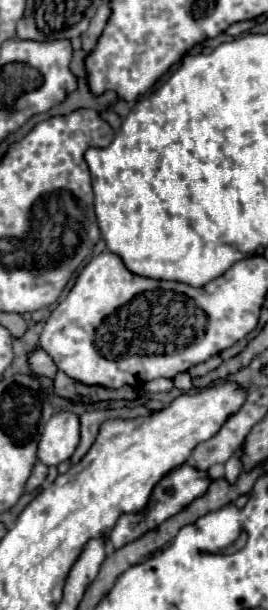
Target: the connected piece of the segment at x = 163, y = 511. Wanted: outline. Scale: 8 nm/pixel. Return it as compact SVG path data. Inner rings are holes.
M185 462L185 464L177 466L175 470L171 470L169 474L165 474L159 480L159 484L151 492L151 498L149 498L147 506L141 512L119 516L117 524L109 532L109 540L115 544L115 548L123 548L125 544L131 544L133 540L139 540L145 532L149 532L153 528L159 528L165 520L169 520L169 516L175 516L177 512L181 512L181 508L187 508L193 500L201 498L209 490L209 484L211 484L209 474L205 470L195 468L191 462Z

